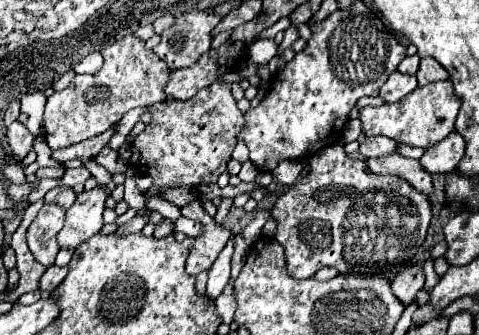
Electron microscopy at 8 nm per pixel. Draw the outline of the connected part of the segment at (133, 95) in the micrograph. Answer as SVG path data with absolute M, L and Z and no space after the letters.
M125 36L101 50L105 64L97 74L75 76L73 82L47 98L43 114L43 132L51 150L67 148L85 138L93 138L113 124L117 124L125 112L137 106L149 106L163 102L163 86L169 80L169 68L151 50L145 48L135 36Z

